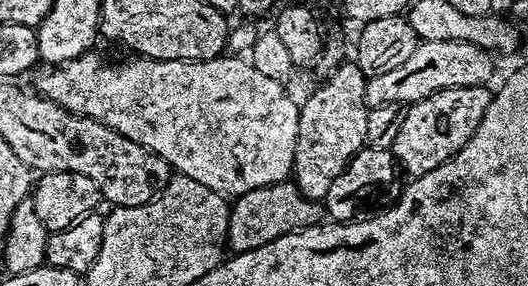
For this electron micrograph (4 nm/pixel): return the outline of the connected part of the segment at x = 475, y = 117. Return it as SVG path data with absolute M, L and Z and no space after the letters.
M486 86L444 88L424 100L405 107L400 133L394 141L395 163L410 176L426 174L432 168L450 161L466 147L490 107L491 91Z

